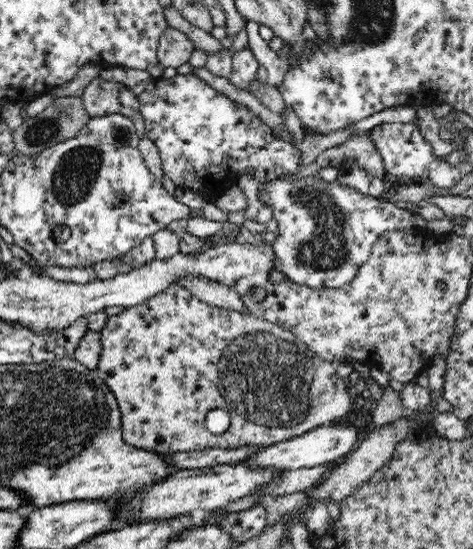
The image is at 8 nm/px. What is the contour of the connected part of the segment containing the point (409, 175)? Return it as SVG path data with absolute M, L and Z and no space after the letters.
M414 122L380 123L368 132L376 150L382 156L387 178L407 184L427 182L428 173L436 164L436 155L430 142Z

